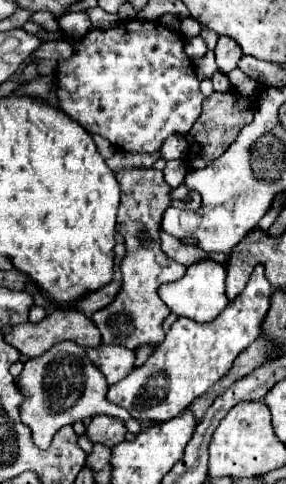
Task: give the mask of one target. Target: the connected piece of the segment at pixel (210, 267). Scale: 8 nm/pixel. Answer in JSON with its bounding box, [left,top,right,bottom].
[158,261,228,323]

